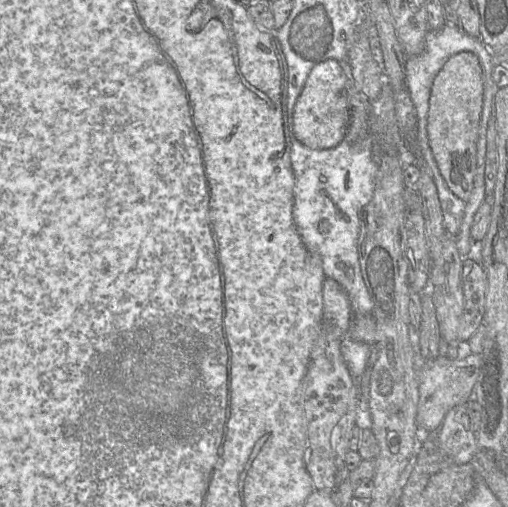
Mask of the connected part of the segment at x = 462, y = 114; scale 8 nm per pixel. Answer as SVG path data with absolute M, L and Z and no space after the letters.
M469 51L453 55L435 77L427 118L427 135L438 168L450 190L464 202L470 198L477 167L477 139L483 107L484 80L478 57Z

